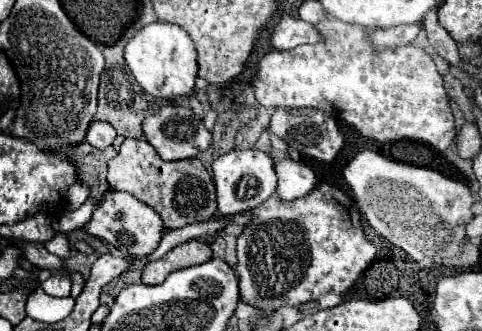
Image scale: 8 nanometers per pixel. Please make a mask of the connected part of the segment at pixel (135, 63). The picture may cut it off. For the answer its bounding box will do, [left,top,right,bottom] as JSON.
[124,21,198,99]

